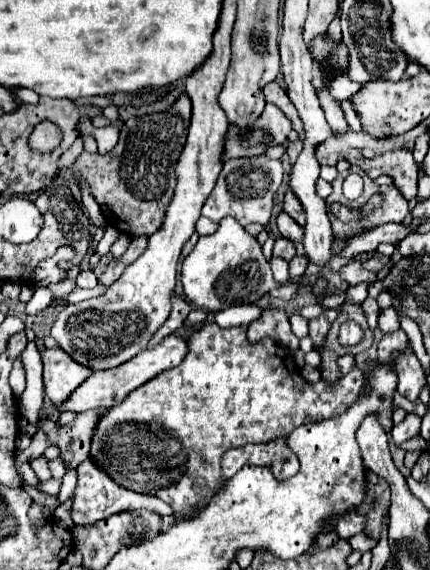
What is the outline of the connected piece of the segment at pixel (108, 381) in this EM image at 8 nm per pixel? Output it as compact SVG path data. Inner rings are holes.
M168 335L160 345L156 345L150 351L138 353L138 357L132 357L130 361L126 361L120 367L114 367L114 369L108 369L108 371L94 371L72 393L72 397L64 405L60 405L60 411L76 411L76 413L82 413L82 411L88 411L88 409L94 409L94 407L114 407L114 405L122 403L126 399L126 395L130 391L134 391L136 387L144 385L146 381L150 381L158 373L180 365L184 361L186 353L188 353L188 341L184 337L178 337L178 335Z

